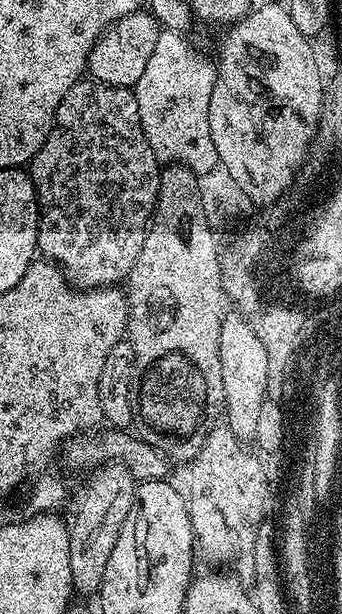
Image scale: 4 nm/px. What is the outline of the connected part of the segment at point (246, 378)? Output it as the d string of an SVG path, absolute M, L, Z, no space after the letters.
M228 315L221 322L220 357L222 358L222 390L224 391L223 419L239 440L255 441L262 402L268 399L266 349L261 338L240 315Z

